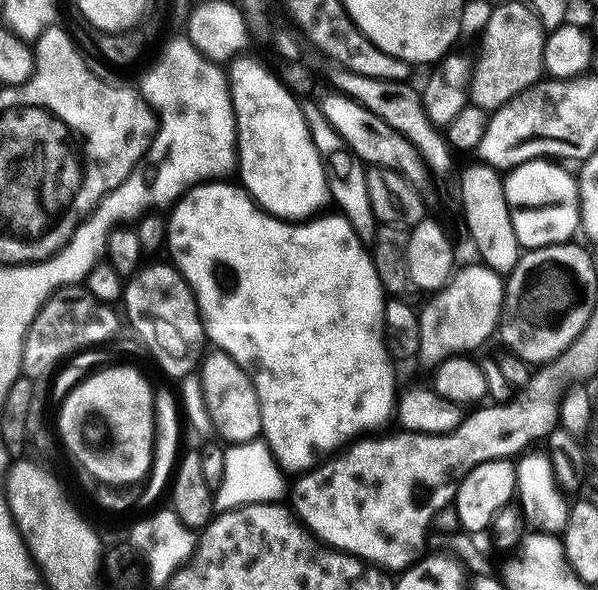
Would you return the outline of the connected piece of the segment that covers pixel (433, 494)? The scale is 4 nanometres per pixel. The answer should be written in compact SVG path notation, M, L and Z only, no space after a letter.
M536 370L529 378L528 382L520 388L521 391L514 397L510 403L493 403L490 407L486 405L478 406L476 409L464 416L461 424L455 429L451 429L447 433L439 433L432 435L431 433L423 433L422 431L406 431L404 429L397 429L394 435L385 435L382 439L369 439L373 437L361 437L356 441L350 442L340 453L334 454L326 461L318 462L317 466L305 471L304 473L296 476L297 484L292 484L291 493L293 489L294 503L291 503L292 510L295 512L298 520L322 544L328 545L336 550L343 551L347 555L356 555L358 559L364 561L369 565L376 565L389 573L400 573L406 567L413 566L418 559L422 558L423 552L426 550L425 538L428 537L429 531L434 526L434 519L436 514L443 510L445 507L450 506L457 498L457 490L463 481L463 477L467 477L467 473L471 473L471 469L475 469L475 465L483 465L483 461L491 461L492 459L507 459L510 457L517 457L526 450L525 447L537 439L547 436L560 422L561 403L567 392L564 387L557 387L557 383L551 383L551 379L547 379L545 374Z

